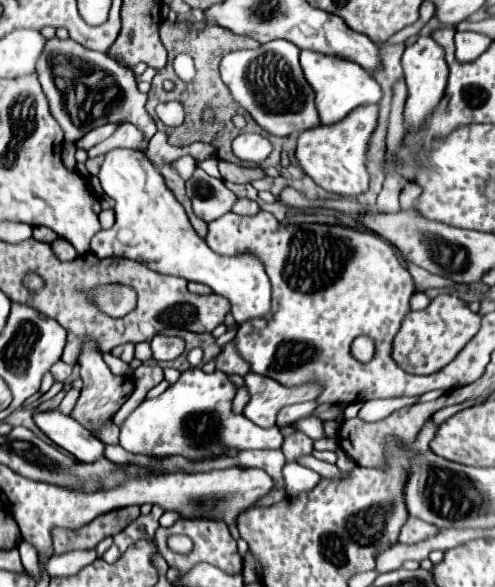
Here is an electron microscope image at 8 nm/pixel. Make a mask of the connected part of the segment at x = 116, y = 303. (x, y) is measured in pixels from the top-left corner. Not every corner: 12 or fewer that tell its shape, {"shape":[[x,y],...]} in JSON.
{"shape":[[109,284],[91,292],[113,318],[135,306],[129,286]]}

